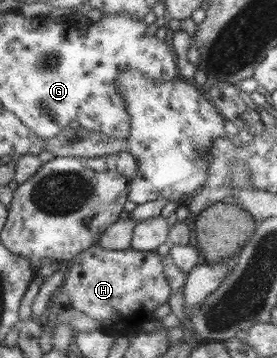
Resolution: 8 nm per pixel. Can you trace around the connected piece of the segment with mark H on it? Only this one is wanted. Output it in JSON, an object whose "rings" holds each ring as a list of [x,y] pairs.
{"rings":[[[96,243],[81,251],[70,264],[63,286],[63,293],[68,296],[68,307],[98,321],[106,333],[119,336],[138,333],[140,325],[154,320],[153,311],[169,299],[168,279],[157,252],[141,252],[131,247],[109,250]]]}

